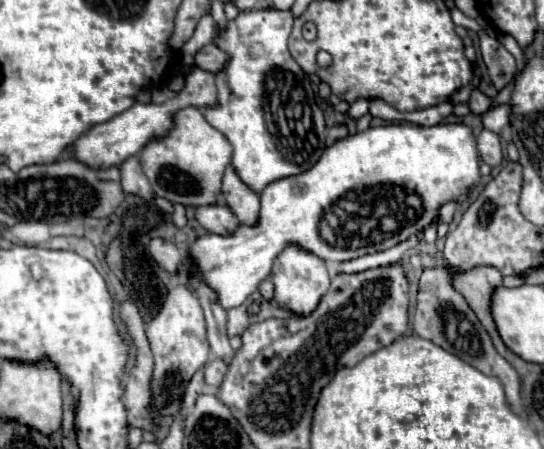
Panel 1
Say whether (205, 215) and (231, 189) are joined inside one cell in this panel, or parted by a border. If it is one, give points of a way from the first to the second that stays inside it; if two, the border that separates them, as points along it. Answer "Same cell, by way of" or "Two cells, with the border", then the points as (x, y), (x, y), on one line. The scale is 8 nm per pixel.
Two cells, with the border (220, 200), (223, 203), (228, 204), (228, 206), (232, 209), (232, 212), (235, 212), (237, 219), (241, 223)

